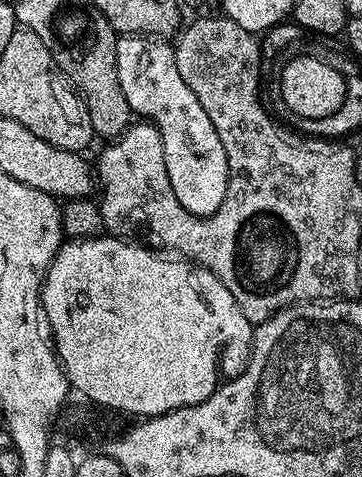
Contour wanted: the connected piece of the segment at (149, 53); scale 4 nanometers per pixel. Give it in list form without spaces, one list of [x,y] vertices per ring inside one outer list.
[[[123,35],[117,38],[117,77],[121,77],[121,90],[125,92],[125,101],[129,101],[132,112],[146,122],[154,123],[156,129],[161,133],[161,145],[165,153],[165,169],[169,173],[169,185],[173,189],[177,201],[181,201],[181,205],[191,215],[206,217],[217,213],[217,209],[221,209],[221,201],[225,201],[227,182],[229,181],[229,161],[225,157],[225,145],[221,145],[221,137],[217,137],[217,129],[213,129],[213,121],[209,121],[209,113],[205,113],[205,109],[201,105],[201,101],[197,101],[193,89],[189,89],[189,85],[185,85],[181,73],[177,73],[174,46],[170,42],[167,44],[167,41],[162,38],[145,35]]]

